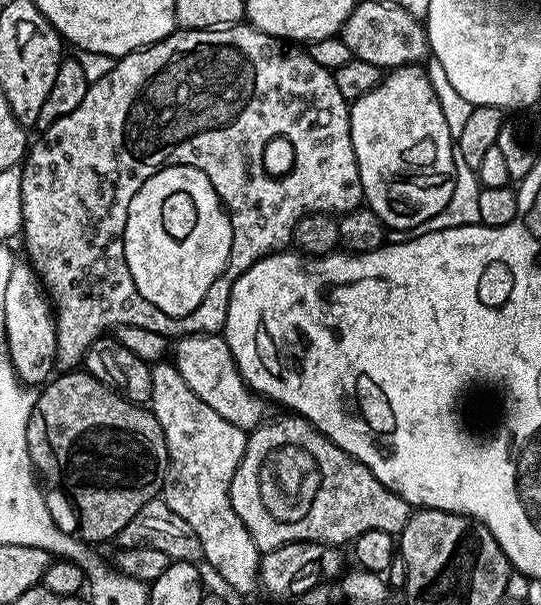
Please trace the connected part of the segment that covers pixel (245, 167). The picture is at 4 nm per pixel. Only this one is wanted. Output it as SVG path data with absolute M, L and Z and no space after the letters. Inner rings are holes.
M241 22L235 26L226 28L189 28L187 30L177 30L165 40L159 40L157 44L150 44L147 48L139 48L137 52L132 52L128 56L119 57L114 66L114 70L110 71L108 77L102 78L101 81L96 81L89 84L86 90L86 98L82 98L82 102L78 105L78 110L70 110L70 114L66 114L66 118L58 118L58 122L54 122L49 128L43 129L39 133L40 141L31 145L30 151L27 153L26 159L23 161L22 167L22 214L24 215L24 223L22 225L22 237L24 236L24 244L28 247L28 257L31 260L31 265L36 269L41 281L46 285L46 290L50 295L50 299L54 305L54 315L56 318L56 362L61 369L72 370L83 361L84 355L87 354L88 348L95 340L101 339L105 335L104 332L115 330L117 328L125 328L126 326L142 326L146 330L154 330L158 334L169 338L179 338L181 336L199 336L201 334L216 334L223 329L226 322L226 314L228 313L228 303L230 302L230 294L234 282L243 272L250 267L255 260L260 260L268 255L269 252L278 252L287 249L293 243L293 235L291 231L284 227L283 222L289 224L295 223L300 217L312 207L315 207L318 202L328 202L327 209L334 214L343 214L361 207L365 203L364 191L362 190L362 178L358 174L358 162L354 154L354 146L350 138L350 111L349 101L342 98L342 94L336 85L336 78L333 73L327 72L322 66L318 66L318 62L314 62L314 58L308 56L307 51L298 49L291 43L285 42L277 37L260 32L257 28L249 26L247 23ZM268 92L284 92L284 96L268 96ZM260 100L284 100L284 104L312 104L312 124L296 124L296 144L300 146L300 152L316 152L316 156L299 156L300 166L294 174L286 175L286 182L282 182L282 190L280 196L276 199L276 208L268 208L270 202L270 192L264 192L264 187L269 184L269 181L264 178L256 180L256 170L258 172L258 160L254 156L254 149L257 146L264 146L268 139L264 134L260 134L255 129L257 118L254 113L256 108L260 108ZM174 166L190 166L198 172L208 172L208 180L214 179L218 194L227 200L228 206L232 208L230 214L230 224L236 226L236 248L234 248L233 262L228 266L228 272L222 280L218 280L208 298L206 304L202 308L202 318L176 318L174 314L168 318L168 314L164 310L152 308L150 304L142 302L142 296L138 294L138 290L132 286L132 278L128 272L128 256L126 256L126 234L128 234L128 220L130 214L134 210L136 198L142 190L142 186L148 186L150 178L154 176L162 176L162 170L166 168L174 168Z

